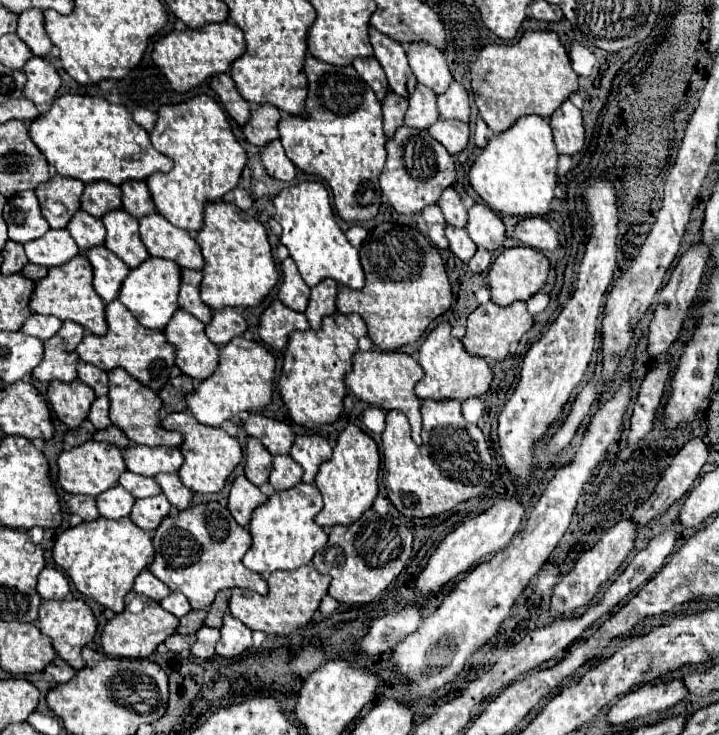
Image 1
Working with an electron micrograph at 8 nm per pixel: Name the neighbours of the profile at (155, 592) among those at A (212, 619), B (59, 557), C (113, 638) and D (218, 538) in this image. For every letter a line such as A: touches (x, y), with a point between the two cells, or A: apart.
A: apart
B: touches (136, 577)
C: touches (145, 596)
D: touches (158, 579)

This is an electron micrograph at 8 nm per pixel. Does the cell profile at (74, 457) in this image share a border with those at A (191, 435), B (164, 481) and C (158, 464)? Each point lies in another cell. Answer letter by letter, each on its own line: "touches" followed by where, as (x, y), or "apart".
A: apart
B: apart
C: touches (123, 459)

